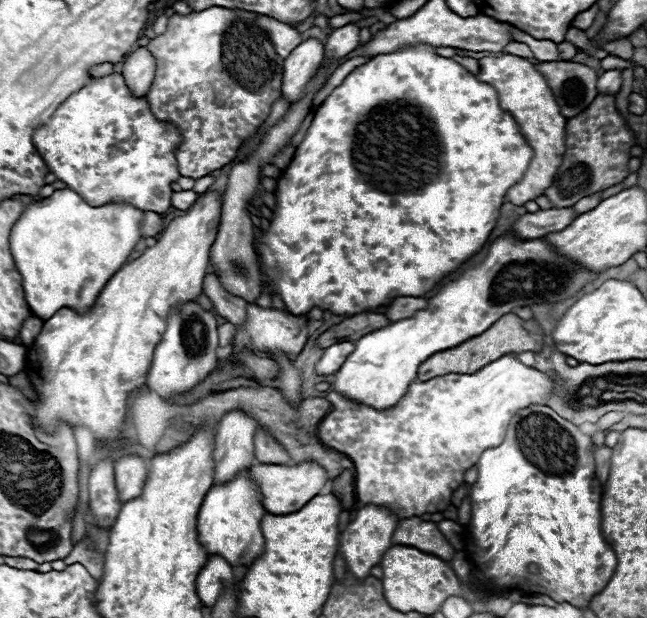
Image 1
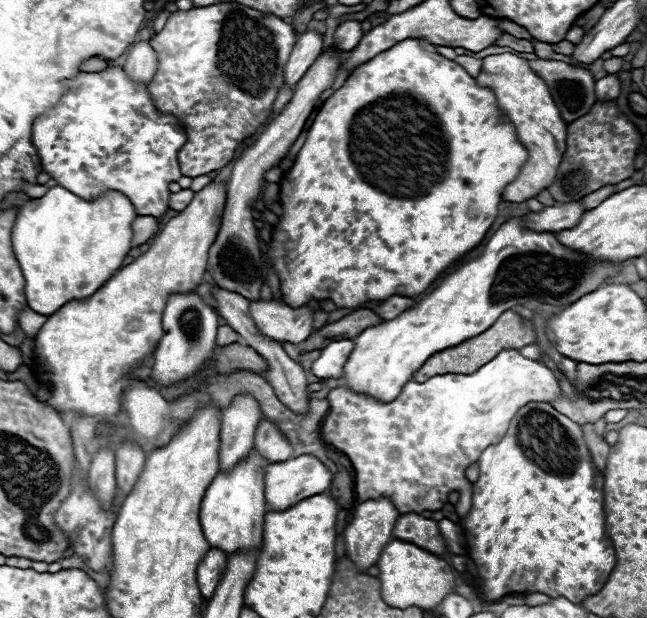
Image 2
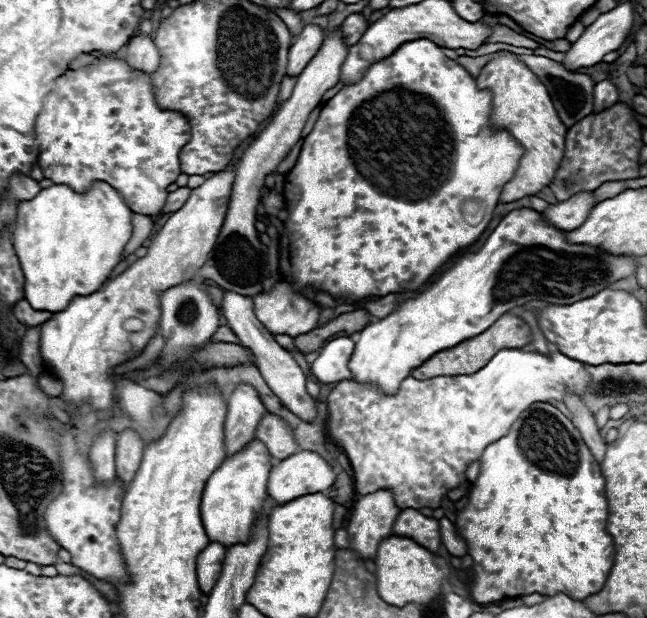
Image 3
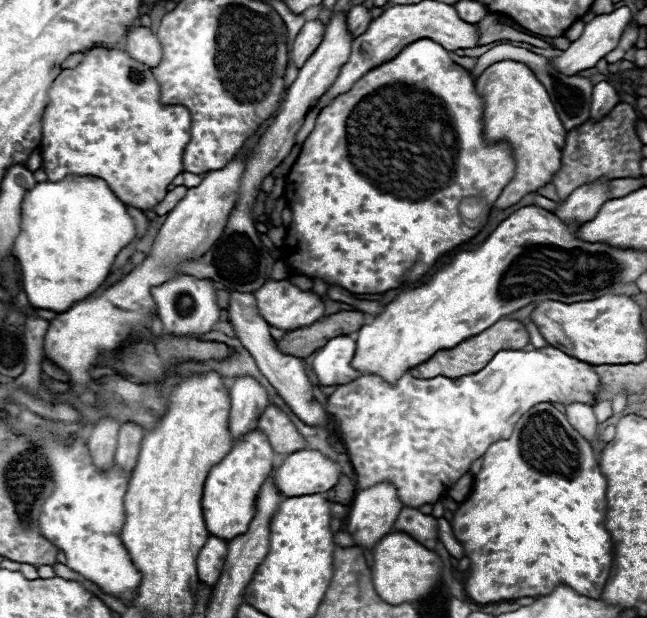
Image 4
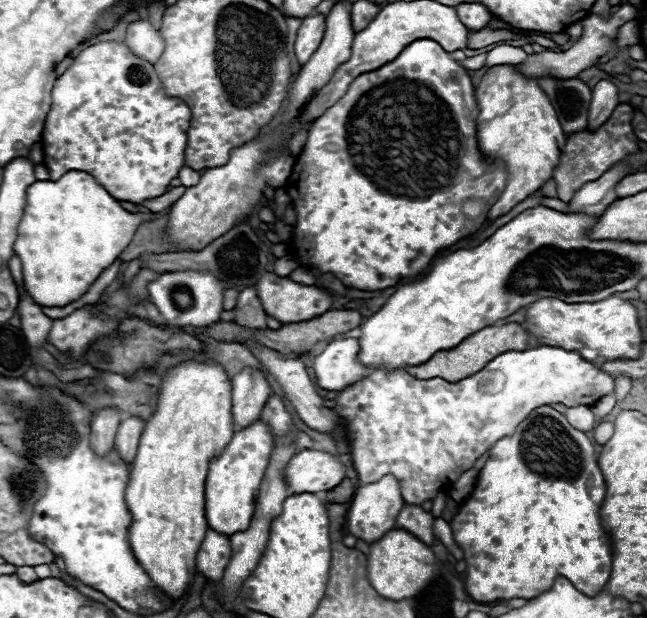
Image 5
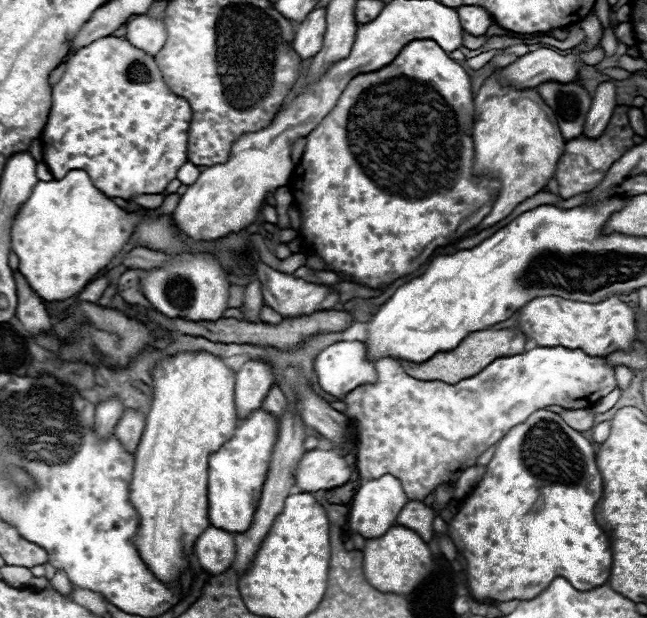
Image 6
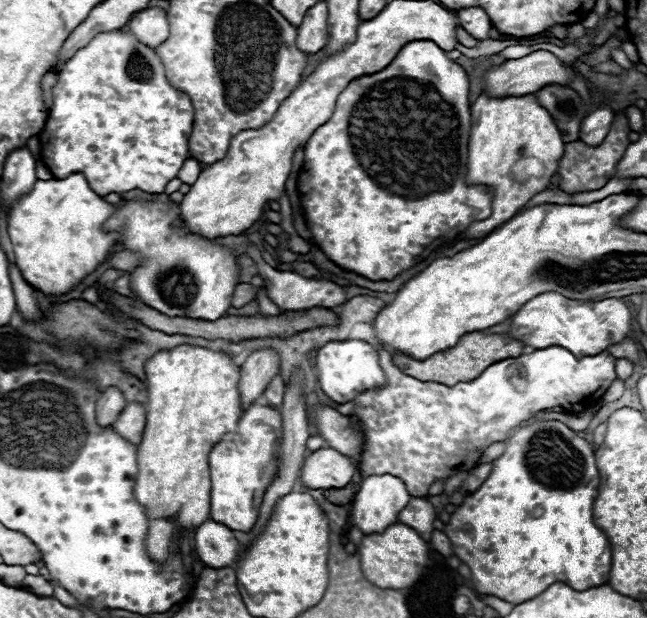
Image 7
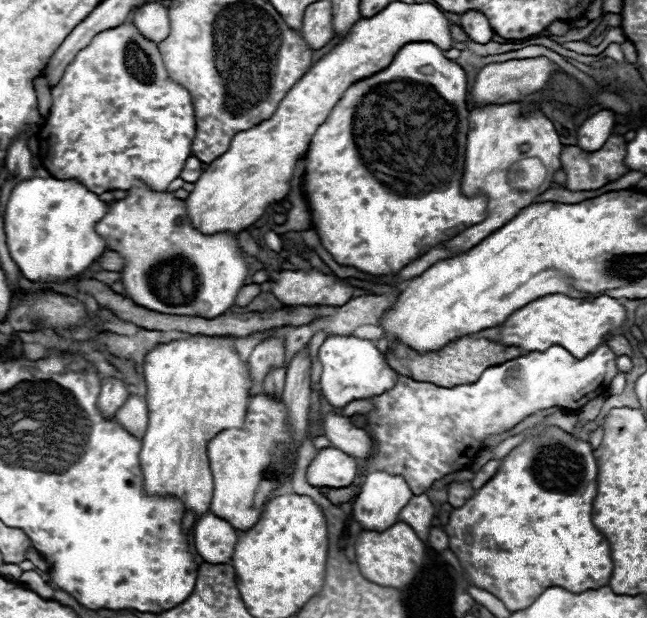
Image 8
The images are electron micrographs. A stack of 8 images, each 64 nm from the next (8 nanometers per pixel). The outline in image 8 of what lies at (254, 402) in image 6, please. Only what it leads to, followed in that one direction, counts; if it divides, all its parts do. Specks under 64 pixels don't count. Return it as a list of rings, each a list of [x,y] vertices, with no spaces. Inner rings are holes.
[[[270,338],[270,340],[258,344],[248,358],[248,372],[250,372],[250,380],[252,380],[250,396],[260,394],[268,372],[272,368],[280,368],[280,366],[284,366],[284,342],[278,338]]]

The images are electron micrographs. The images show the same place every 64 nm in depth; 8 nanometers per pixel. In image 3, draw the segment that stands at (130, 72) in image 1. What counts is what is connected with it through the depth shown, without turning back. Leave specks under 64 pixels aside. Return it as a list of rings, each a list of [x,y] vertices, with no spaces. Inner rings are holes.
[[[138,34],[126,46],[126,60],[128,64],[132,64],[132,68],[140,72],[148,72],[150,76],[152,72],[156,72],[160,64],[160,52],[154,46],[154,40],[150,36]]]

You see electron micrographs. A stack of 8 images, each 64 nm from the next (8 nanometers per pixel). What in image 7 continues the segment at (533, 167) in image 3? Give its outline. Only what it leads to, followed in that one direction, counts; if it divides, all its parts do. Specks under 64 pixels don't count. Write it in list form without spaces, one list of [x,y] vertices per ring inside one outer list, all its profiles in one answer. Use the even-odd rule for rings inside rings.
[[[482,92],[472,104],[472,130],[468,142],[468,184],[488,184],[494,188],[492,198],[492,214],[472,224],[462,238],[482,238],[490,234],[494,228],[510,220],[534,194],[548,188],[552,174],[558,170],[558,158],[564,154],[564,142],[560,130],[556,128],[552,116],[546,108],[542,108],[534,94],[526,96],[506,96],[506,98],[490,98]],[[520,158],[538,158],[544,164],[544,176],[528,178],[526,182],[516,182],[512,178],[512,166]]]

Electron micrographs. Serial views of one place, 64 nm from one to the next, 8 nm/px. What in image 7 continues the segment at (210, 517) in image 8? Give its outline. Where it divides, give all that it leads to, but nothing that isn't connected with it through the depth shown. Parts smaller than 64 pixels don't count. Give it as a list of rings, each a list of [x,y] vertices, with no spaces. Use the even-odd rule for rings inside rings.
[[[208,518],[194,536],[198,558],[212,568],[224,568],[224,564],[234,564],[238,556],[238,540],[230,528]]]

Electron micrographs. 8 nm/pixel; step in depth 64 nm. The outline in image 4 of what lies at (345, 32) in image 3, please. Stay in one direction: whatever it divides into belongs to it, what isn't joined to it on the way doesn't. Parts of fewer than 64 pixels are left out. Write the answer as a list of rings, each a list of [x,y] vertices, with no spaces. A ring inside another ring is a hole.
[[[354,6],[348,16],[346,16],[346,24],[348,24],[348,32],[352,34],[352,38],[360,36],[360,32],[366,32],[368,24],[372,22],[370,10],[366,10],[364,6]]]

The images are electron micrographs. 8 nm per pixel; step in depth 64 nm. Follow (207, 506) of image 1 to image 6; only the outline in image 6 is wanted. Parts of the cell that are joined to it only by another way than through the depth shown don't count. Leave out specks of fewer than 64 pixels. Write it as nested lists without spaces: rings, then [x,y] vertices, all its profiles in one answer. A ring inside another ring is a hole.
[[[256,410],[250,418],[246,418],[244,422],[238,424],[234,436],[208,458],[210,470],[208,470],[208,520],[210,524],[216,524],[216,528],[228,528],[228,532],[246,532],[252,524],[260,494],[262,494],[262,486],[268,474],[268,466],[270,466],[270,456],[272,456],[272,448],[276,444],[278,438],[278,422],[264,410]]]

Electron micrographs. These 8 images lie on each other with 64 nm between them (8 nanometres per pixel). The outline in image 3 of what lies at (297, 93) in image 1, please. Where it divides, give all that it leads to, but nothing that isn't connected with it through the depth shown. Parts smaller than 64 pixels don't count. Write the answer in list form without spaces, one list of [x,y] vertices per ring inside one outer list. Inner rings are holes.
[[[308,24],[304,30],[298,34],[296,42],[290,46],[290,56],[288,56],[288,76],[300,76],[300,72],[308,66],[308,60],[316,56],[324,42],[324,30],[320,26]]]

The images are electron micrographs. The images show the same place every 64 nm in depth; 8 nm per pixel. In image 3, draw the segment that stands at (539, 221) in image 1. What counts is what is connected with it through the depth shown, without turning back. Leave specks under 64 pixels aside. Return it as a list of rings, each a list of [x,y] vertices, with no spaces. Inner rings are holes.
[[[580,192],[572,196],[570,200],[548,206],[544,210],[544,218],[550,224],[556,224],[556,228],[560,230],[572,230],[572,228],[578,228],[586,220],[586,216],[590,214],[594,206],[596,204],[592,198],[592,192]]]

